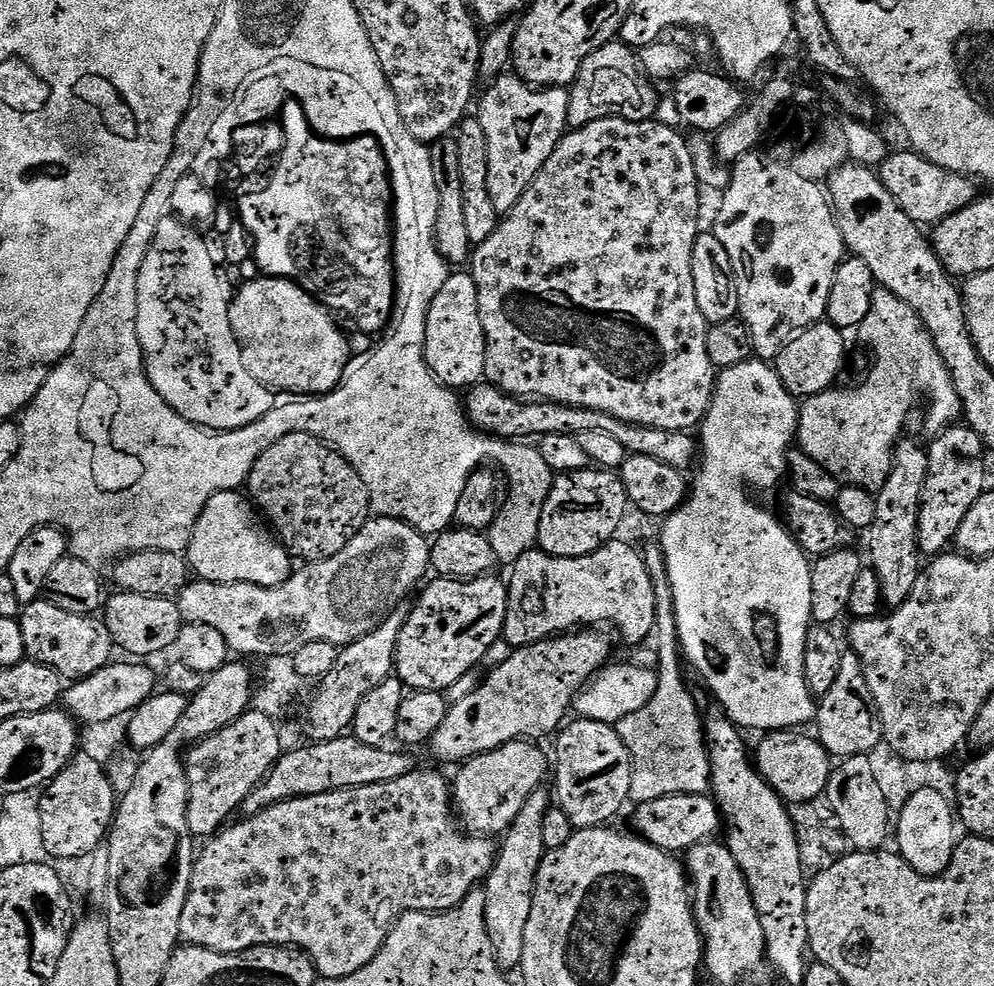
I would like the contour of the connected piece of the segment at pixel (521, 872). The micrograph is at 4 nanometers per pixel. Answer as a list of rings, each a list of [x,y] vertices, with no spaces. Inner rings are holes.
[[[541,786],[534,794],[530,794],[530,798],[526,798],[526,806],[518,810],[518,818],[514,818],[507,832],[503,833],[492,873],[482,885],[486,934],[490,934],[490,946],[502,970],[519,969],[522,962],[522,946],[526,943],[526,921],[530,918],[536,875],[546,851],[542,842],[542,818],[546,818],[549,807],[550,792],[549,789],[547,792],[547,787]]]

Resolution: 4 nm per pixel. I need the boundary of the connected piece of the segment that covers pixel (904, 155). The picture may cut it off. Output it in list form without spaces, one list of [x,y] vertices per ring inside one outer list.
[[[915,150],[907,151],[893,151],[885,160],[880,161],[878,175],[886,190],[890,190],[892,197],[902,206],[902,210],[906,210],[906,214],[915,224],[935,226],[941,220],[950,218],[950,214],[958,214],[958,210],[977,200],[978,184],[973,177],[938,166]]]

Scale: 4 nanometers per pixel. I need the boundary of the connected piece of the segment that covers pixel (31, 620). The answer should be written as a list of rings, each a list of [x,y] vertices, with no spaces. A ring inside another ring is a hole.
[[[43,598],[23,605],[18,616],[27,659],[50,666],[65,681],[75,682],[113,663],[110,630],[95,615],[70,614]]]

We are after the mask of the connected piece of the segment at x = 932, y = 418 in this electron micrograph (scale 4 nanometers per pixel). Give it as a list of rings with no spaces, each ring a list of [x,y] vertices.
[[[877,287],[874,302],[870,302],[870,314],[866,314],[866,322],[860,324],[858,335],[876,359],[864,384],[857,388],[833,386],[822,394],[807,397],[798,408],[796,440],[798,448],[814,462],[820,463],[841,485],[853,484],[859,488],[879,490],[892,469],[892,456],[896,446],[905,435],[904,423],[919,400],[928,403],[928,428],[932,434],[939,434],[945,428],[955,425],[961,419],[962,409],[960,395],[950,378],[950,370],[942,354],[936,349],[927,325],[919,313],[898,294],[894,294],[889,288]]]

